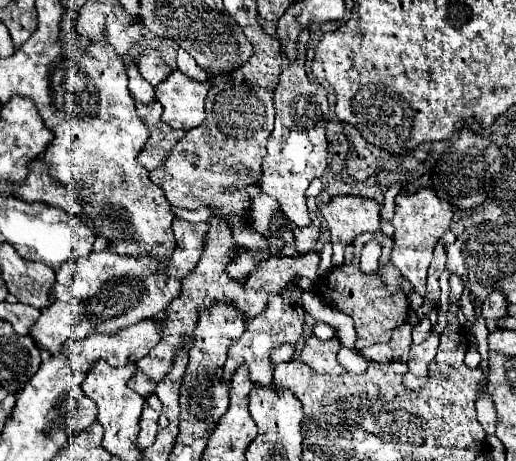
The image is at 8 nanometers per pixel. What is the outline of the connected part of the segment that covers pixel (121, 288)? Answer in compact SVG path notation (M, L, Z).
M176 218L176 250L166 260L152 258L150 254L142 254L138 258L120 256L112 246L90 252L86 258L68 260L56 272L56 284L52 290L54 302L50 308L42 310L40 322L32 326L32 338L54 354L64 342L82 340L92 330L114 334L124 326L158 316L180 294L182 280L196 268L204 250L206 234L208 222L190 224Z

